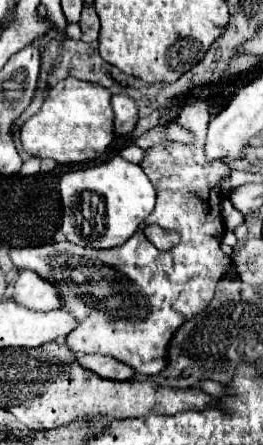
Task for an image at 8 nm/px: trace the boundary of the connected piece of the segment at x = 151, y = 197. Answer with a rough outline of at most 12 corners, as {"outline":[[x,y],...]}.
{"outline":[[119,155],[65,173],[63,235],[125,243],[155,207],[139,165]]}

